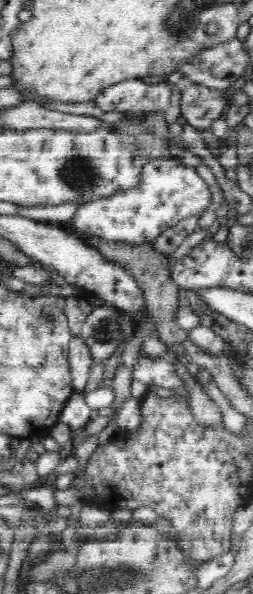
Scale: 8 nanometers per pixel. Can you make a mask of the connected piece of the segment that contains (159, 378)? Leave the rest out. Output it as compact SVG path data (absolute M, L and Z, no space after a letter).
M142 355L136 360L133 369L133 380L140 381L148 387L159 386L169 390L177 391L177 394L187 393L185 385L175 372L172 363L158 356Z

